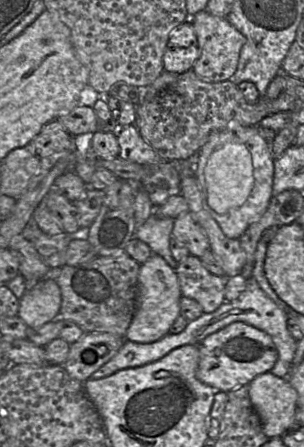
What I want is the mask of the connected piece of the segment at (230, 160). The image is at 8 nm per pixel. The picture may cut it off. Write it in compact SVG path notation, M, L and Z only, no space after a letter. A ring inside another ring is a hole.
M227 143L214 151L205 167L205 186L208 205L218 214L241 206L253 192L252 158L247 147L242 143Z

